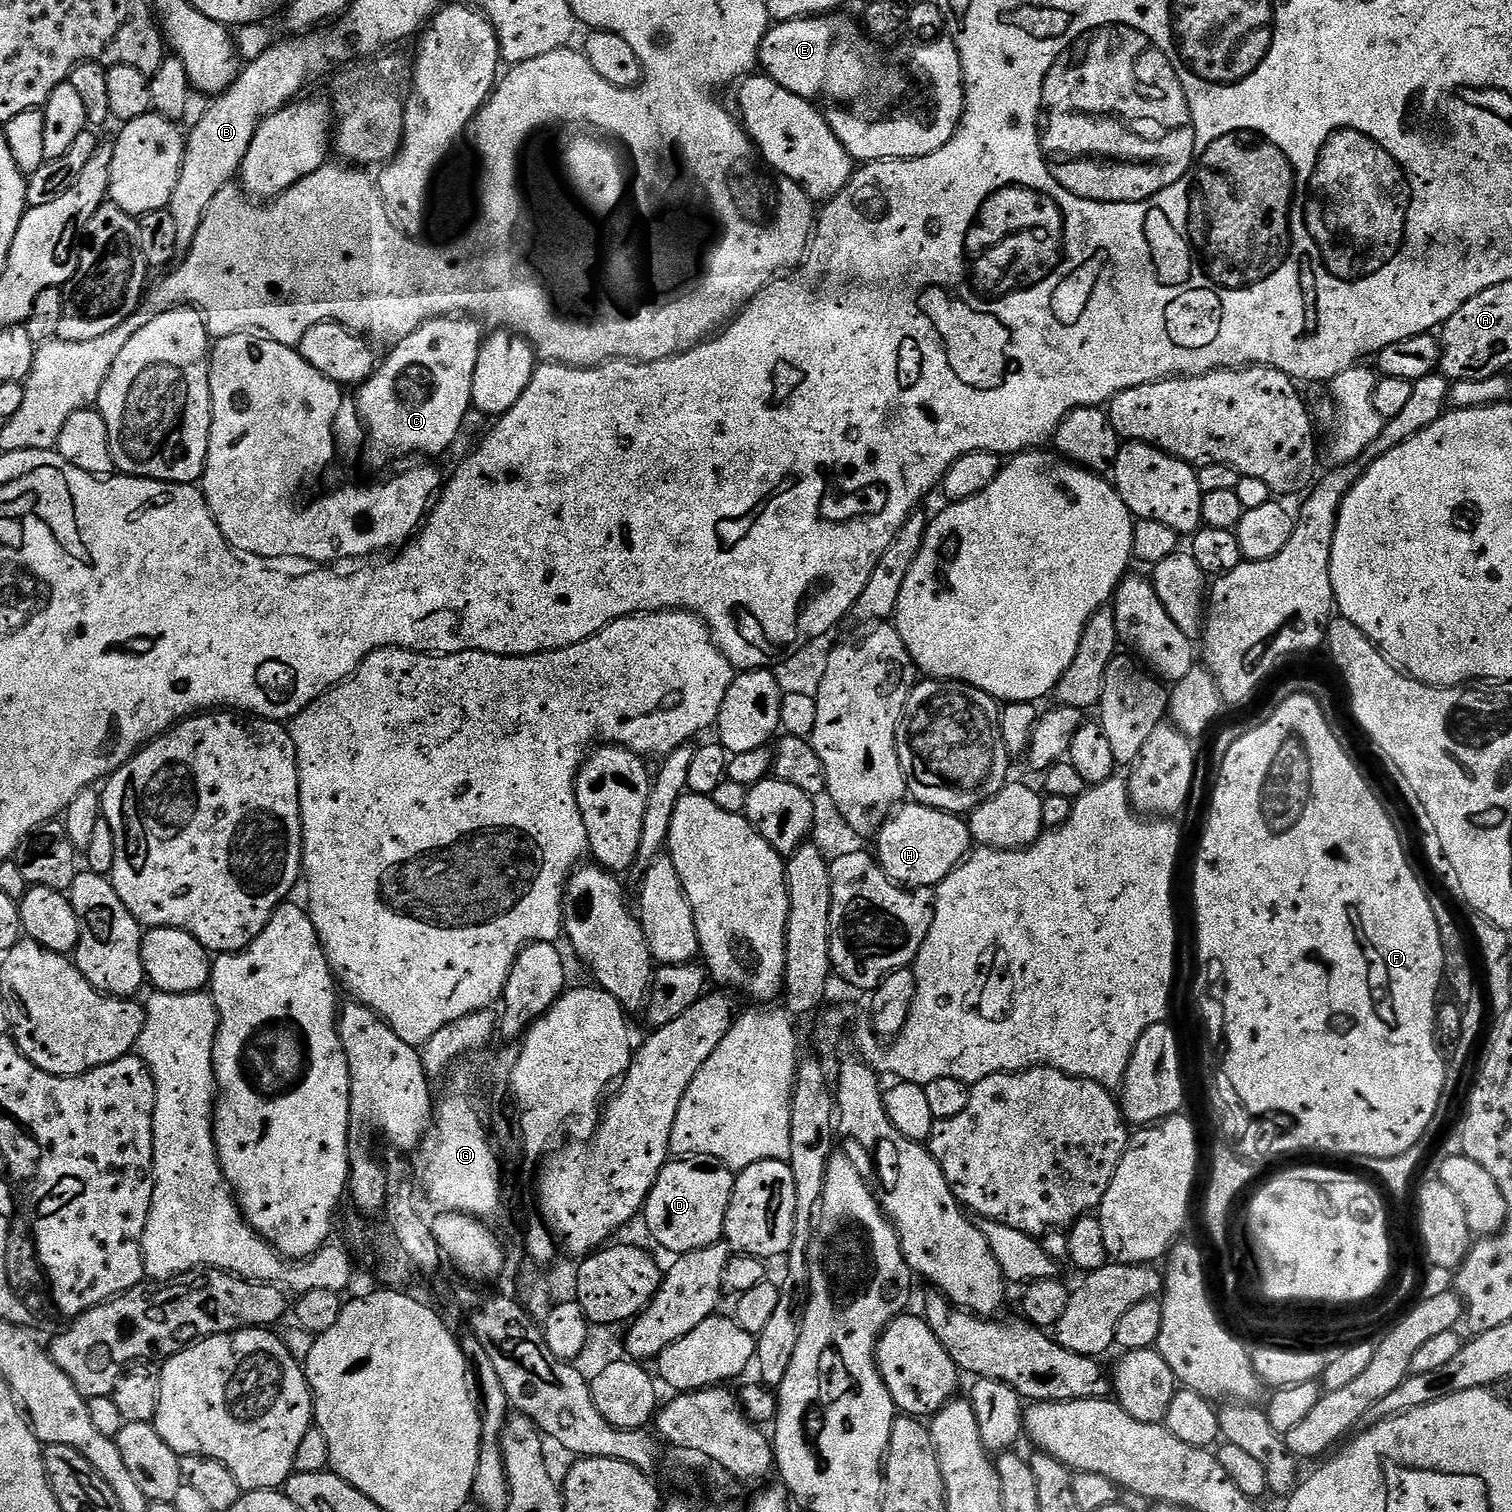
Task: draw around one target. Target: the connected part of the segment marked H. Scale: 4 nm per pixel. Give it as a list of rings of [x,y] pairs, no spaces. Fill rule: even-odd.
[[[908,802],[899,810],[893,811],[884,821],[874,837],[874,843],[874,855],[880,863],[880,869],[895,884],[915,890],[935,889],[936,885],[943,882],[966,859],[974,841],[967,819],[961,818],[957,813]]]

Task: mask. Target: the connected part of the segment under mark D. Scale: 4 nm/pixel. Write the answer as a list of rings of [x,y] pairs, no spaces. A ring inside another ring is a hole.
[[[709,1156],[676,1158],[665,1164],[642,1209],[648,1232],[671,1254],[702,1250],[724,1240],[726,1210],[736,1185],[733,1169]]]

